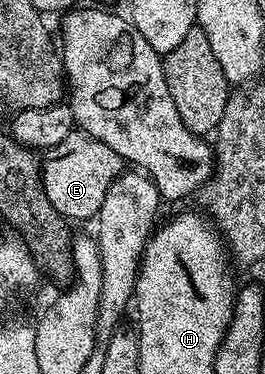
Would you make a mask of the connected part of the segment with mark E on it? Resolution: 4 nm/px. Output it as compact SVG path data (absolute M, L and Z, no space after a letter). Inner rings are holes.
M80 131L67 135L67 139L48 150L41 161L41 179L47 198L56 211L73 223L96 218L103 207L103 199L107 199L107 187L115 183L122 171L121 157L115 155L107 143L99 143L99 139Z

